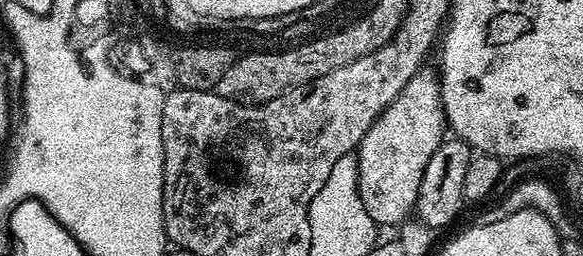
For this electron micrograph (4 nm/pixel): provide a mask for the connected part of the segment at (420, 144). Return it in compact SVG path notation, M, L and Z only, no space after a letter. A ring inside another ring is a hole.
M429 66L422 67L403 86L403 90L383 114L367 130L355 149L357 157L357 185L367 214L378 226L401 224L414 215L419 198L419 182L423 170L431 162L431 154L439 150L447 136L447 121L441 105L439 76Z

